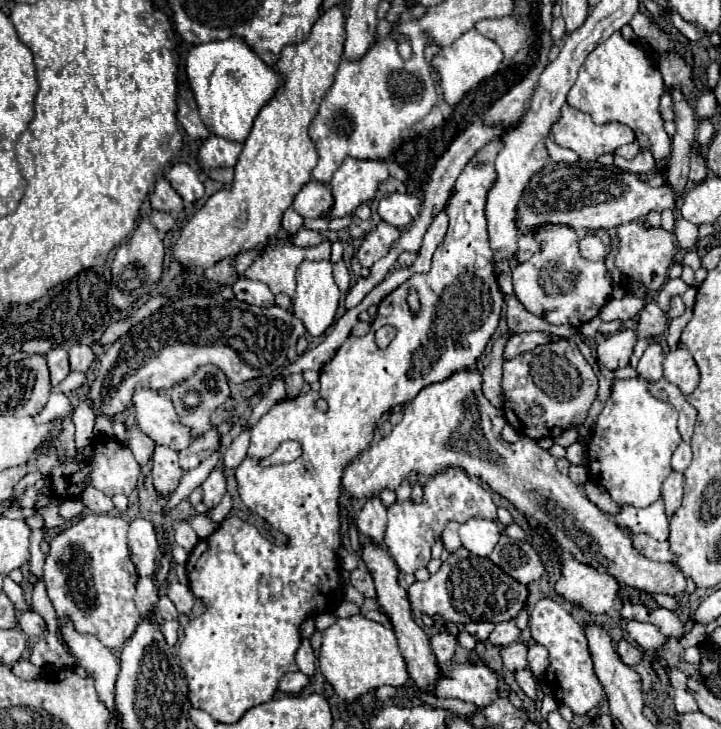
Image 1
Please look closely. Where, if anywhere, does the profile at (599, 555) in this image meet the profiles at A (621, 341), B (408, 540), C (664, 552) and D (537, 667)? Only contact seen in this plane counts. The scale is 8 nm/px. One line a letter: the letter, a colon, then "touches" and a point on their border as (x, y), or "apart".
A: apart
B: touches (448, 468)
C: touches (644, 554)
D: apart

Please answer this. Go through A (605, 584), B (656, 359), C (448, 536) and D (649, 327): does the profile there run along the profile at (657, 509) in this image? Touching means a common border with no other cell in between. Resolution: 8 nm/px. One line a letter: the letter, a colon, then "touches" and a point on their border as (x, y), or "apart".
A: apart
B: apart
C: apart
D: apart

